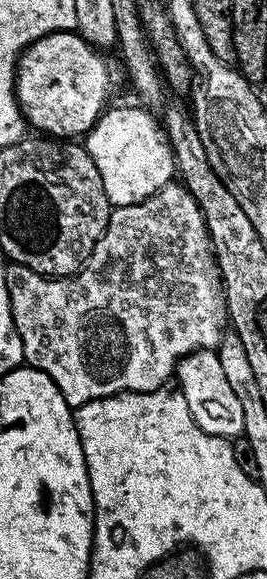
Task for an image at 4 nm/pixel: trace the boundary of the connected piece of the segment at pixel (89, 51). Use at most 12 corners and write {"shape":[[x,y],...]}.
{"shape":[[74,31],[31,43],[16,98],[35,132],[67,141],[107,106],[110,67]]}

